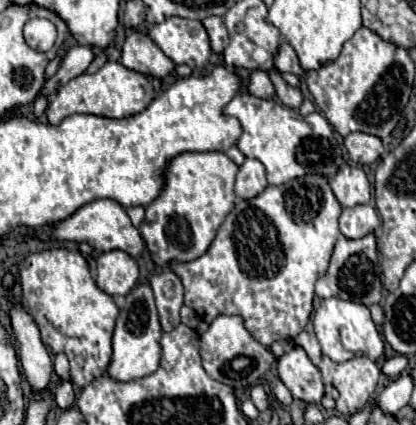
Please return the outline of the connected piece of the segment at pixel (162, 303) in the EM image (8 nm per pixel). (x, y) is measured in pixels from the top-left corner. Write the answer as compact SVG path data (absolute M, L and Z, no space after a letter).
M171 270L153 274L149 284L155 294L161 326L165 332L169 332L179 324L179 308L183 306L183 284Z

